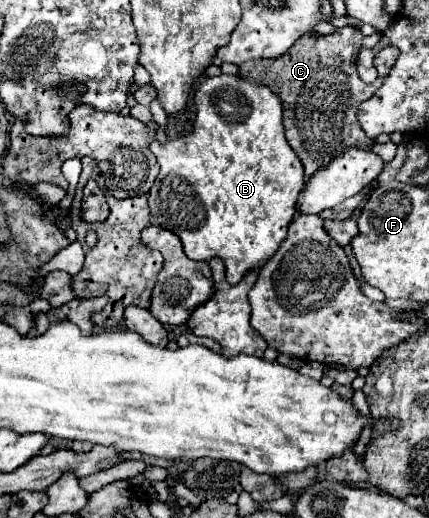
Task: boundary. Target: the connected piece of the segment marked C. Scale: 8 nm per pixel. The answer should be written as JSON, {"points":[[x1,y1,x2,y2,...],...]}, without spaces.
{"points":[[344,26,334,34,314,36,304,34,286,54,272,60,252,60,240,64,240,76,244,80,266,84,272,92,278,94,284,106,284,128,286,140,290,148,298,154,304,164,306,180,320,166,328,164,336,158,344,148,368,148,374,144,372,138,366,138,364,130,356,120,358,106,370,98,388,76,394,64,386,64,384,70,378,70,378,80,374,84,366,84,358,78,356,66,352,62,352,54,356,54,362,46,362,34,358,28]]}

